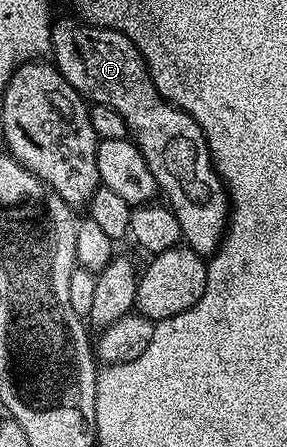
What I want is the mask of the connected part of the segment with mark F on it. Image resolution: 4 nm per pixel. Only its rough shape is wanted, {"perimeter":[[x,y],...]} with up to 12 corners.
{"perimeter":[[54,20],[52,60],[123,115],[184,244],[216,253],[231,206],[199,123],[135,43]]}

